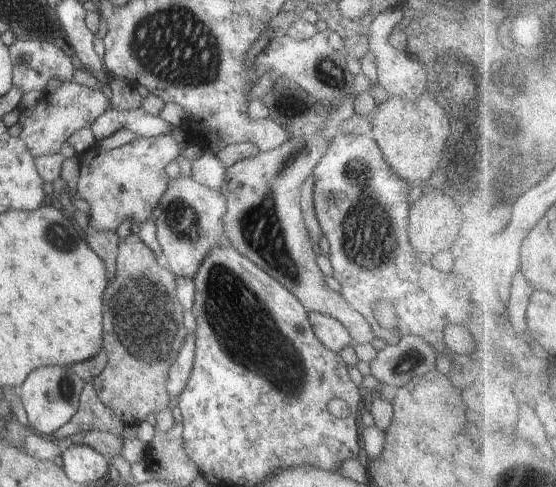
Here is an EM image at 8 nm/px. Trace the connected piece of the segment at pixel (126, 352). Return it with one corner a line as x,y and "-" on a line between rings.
130,233
119,242
116,256
117,270
113,284
108,284
104,292
104,309
102,310
104,326
104,346
108,363
105,370
96,376
91,384
95,387
102,403
113,411
125,425
139,425
147,420
149,414
165,412
175,403
168,391
168,372
177,360
188,330
183,325
184,306
176,295
176,276
163,261
147,248
137,235

